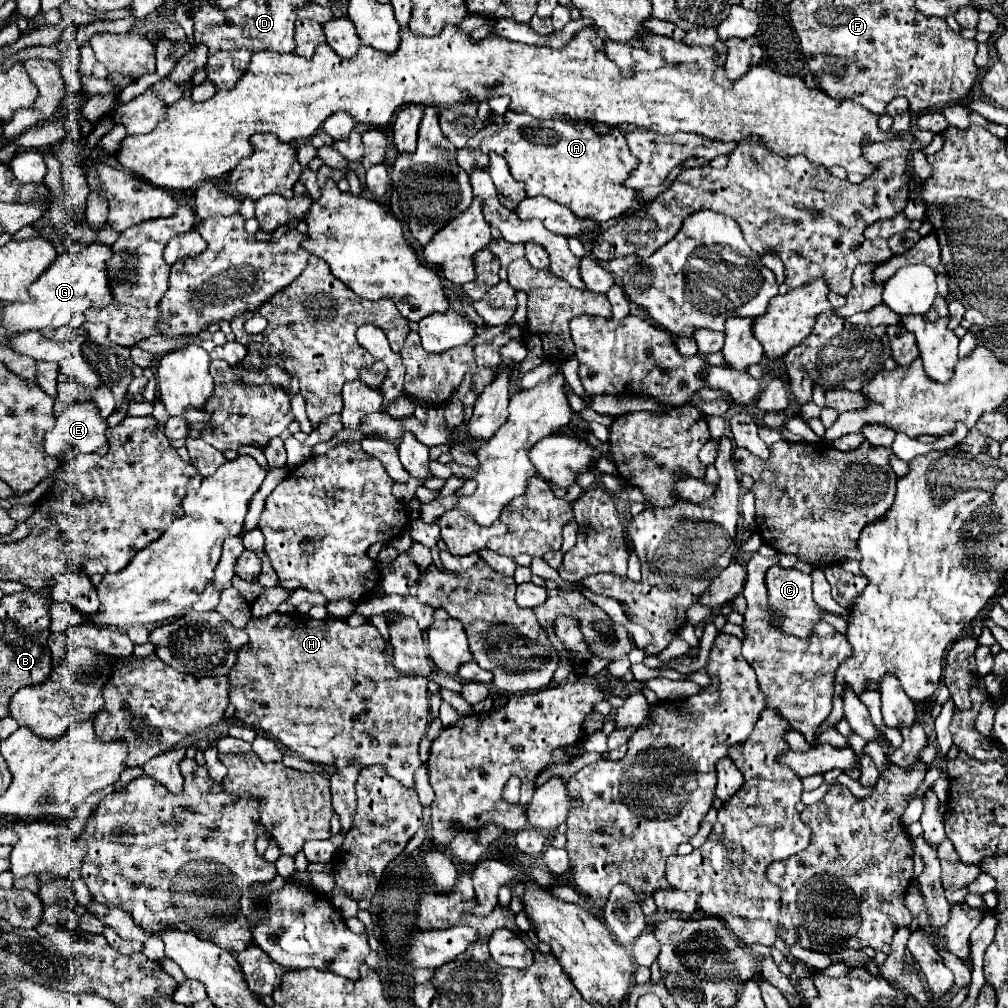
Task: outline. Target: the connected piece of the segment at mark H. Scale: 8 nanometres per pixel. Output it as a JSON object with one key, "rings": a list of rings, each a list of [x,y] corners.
{"rings":[[[291,612],[291,614],[271,614],[267,618],[273,618],[273,632],[249,632],[249,644],[245,644],[243,650],[239,650],[237,664],[229,672],[231,680],[231,690],[229,690],[229,700],[235,706],[235,718],[247,726],[259,728],[267,732],[271,738],[281,742],[285,748],[297,752],[301,758],[307,758],[311,762],[323,764],[323,766],[335,766],[341,768],[351,762],[359,762],[361,766],[371,766],[371,764],[385,764],[387,774],[399,780],[403,786],[413,786],[413,774],[421,766],[419,760],[419,742],[423,734],[427,732],[427,724],[431,718],[429,712],[429,692],[427,692],[427,680],[423,678],[405,678],[397,672],[393,666],[393,646],[381,636],[381,632],[373,624],[361,624],[357,628],[349,626],[343,618],[333,618],[327,616],[323,620],[313,620],[307,614]]]}

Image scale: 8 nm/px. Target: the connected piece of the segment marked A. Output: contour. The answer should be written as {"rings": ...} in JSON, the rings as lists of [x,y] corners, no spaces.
{"rings":[[[507,110],[503,116],[489,114],[491,122],[485,124],[465,148],[455,152],[457,164],[471,176],[473,170],[489,170],[489,152],[497,152],[507,160],[509,172],[515,180],[525,184],[527,196],[547,196],[549,200],[567,206],[579,218],[595,218],[599,224],[605,224],[611,218],[617,218],[625,210],[633,208],[637,202],[637,190],[625,188],[623,180],[637,168],[639,160],[629,152],[621,132],[611,132],[605,138],[599,138],[591,126],[575,126],[571,120],[535,120],[527,114],[517,114]]]}

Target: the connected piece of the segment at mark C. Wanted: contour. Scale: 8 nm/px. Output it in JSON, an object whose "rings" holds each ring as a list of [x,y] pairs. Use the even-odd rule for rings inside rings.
{"rings":[[[773,566],[767,570],[767,584],[769,584],[769,602],[771,608],[779,610],[785,614],[785,618],[781,620],[781,630],[793,636],[807,636],[811,632],[811,628],[815,628],[815,624],[821,620],[823,608],[819,604],[815,604],[813,594],[811,594],[811,574],[805,574],[797,568],[781,568],[781,566]]]}

